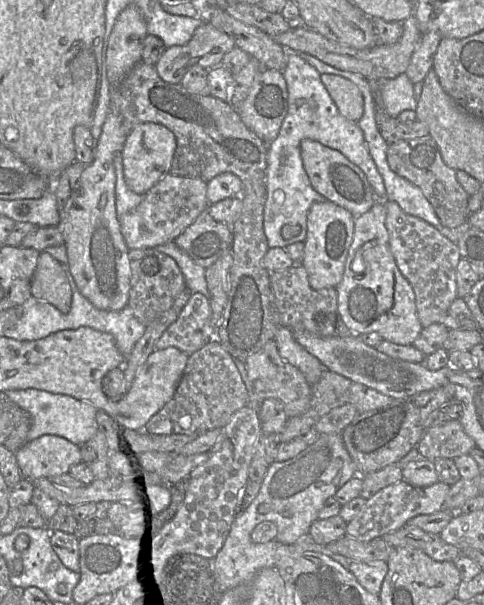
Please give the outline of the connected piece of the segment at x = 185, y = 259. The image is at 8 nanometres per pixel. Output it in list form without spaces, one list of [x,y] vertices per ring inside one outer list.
[[[174,242],[162,244],[154,248],[175,260],[184,275],[186,287],[191,293],[202,293],[208,299],[210,298],[205,279],[205,268],[196,264],[184,251],[179,249]]]

